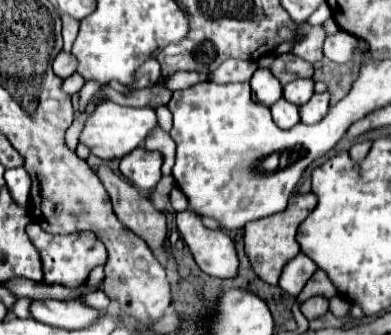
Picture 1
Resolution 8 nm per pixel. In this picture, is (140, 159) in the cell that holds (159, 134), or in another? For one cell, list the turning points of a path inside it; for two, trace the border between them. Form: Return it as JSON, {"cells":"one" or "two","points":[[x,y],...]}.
{"cells":"two","points":[[143,146],[143,148],[147,149],[148,151],[159,151],[162,154],[163,164],[161,172],[163,177]]}

